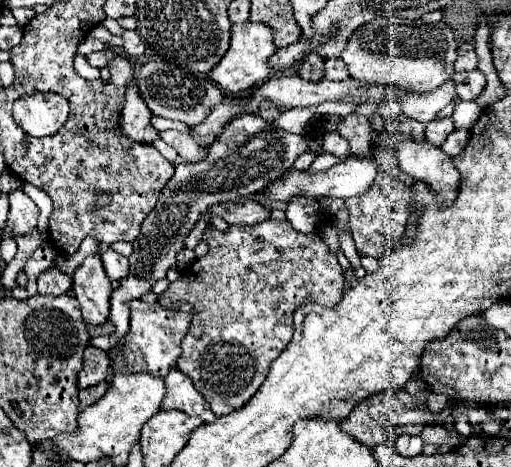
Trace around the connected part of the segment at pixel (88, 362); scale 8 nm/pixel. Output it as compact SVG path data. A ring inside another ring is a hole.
M87 346L83 356L83 370L79 372L79 388L89 388L107 378L109 372L109 356L99 348Z

